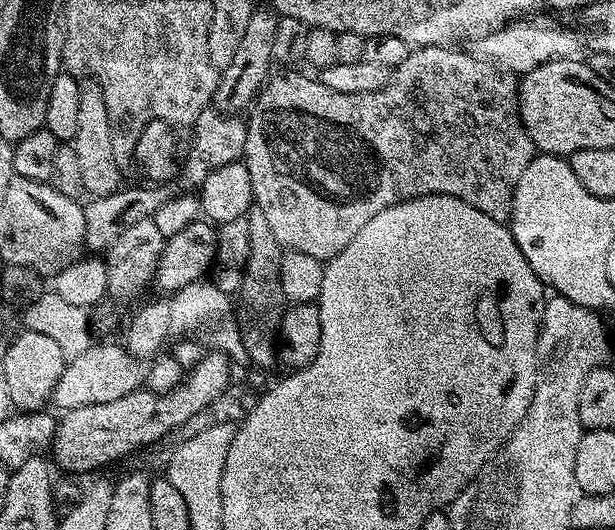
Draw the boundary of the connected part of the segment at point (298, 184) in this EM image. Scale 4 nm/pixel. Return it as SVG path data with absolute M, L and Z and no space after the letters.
M420 46L412 49L411 55L393 71L387 85L372 94L333 92L331 88L325 88L318 77L306 78L303 74L291 73L295 72L287 72L284 78L272 77L259 91L259 96L250 111L251 118L249 117L247 122L245 151L245 161L253 184L254 205L259 206L261 212L265 212L266 218L269 219L269 229L273 231L273 236L277 236L280 246L287 250L305 252L305 256L330 260L351 243L353 236L357 236L357 232L361 232L361 228L365 228L365 224L369 224L369 220L373 220L377 212L385 212L385 208L393 208L402 202L412 202L414 198L429 198L437 194L461 200L477 208L477 212L485 212L485 216L498 222L506 223L510 219L513 196L517 192L517 180L521 180L525 168L529 168L529 164L537 157L533 140L523 127L519 115L519 82L511 71L474 53L466 54L463 48Z

